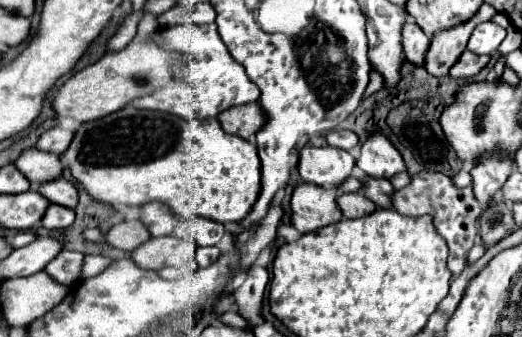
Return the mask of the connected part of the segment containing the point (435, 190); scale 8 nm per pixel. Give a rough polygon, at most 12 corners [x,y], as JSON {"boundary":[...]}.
{"boundary":[[421,171],[395,191],[401,215],[431,215],[459,275],[475,243],[481,207],[469,187]]}

